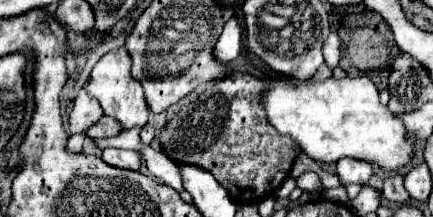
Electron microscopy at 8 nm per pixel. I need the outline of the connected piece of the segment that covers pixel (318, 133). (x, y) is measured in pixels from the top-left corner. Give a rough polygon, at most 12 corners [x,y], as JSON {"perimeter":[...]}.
{"perimeter":[[365,76],[271,80],[271,124],[315,162],[415,156]]}

